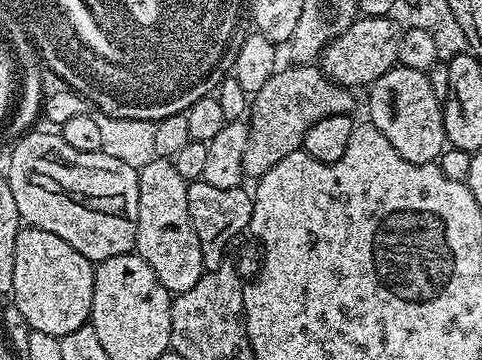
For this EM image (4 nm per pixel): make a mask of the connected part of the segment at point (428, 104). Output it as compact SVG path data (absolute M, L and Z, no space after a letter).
M397 65L384 72L380 80L371 82L368 87L370 93L370 118L369 125L374 126L412 164L437 163L448 143L444 132L442 119L442 102L432 92L429 73L425 70L408 68Z

